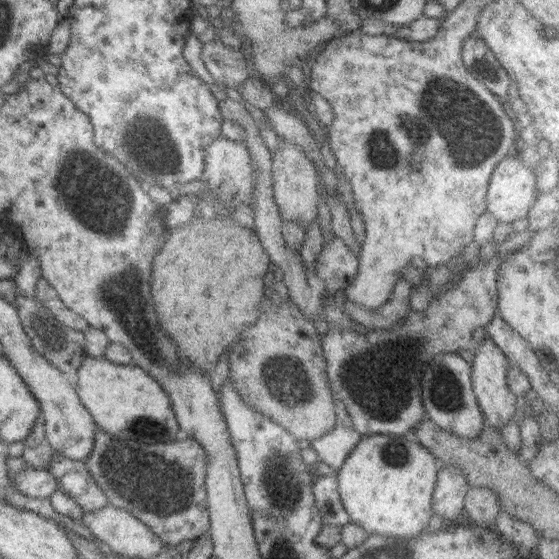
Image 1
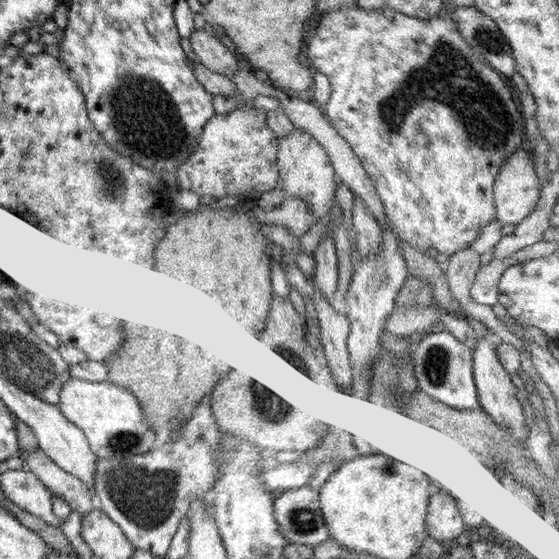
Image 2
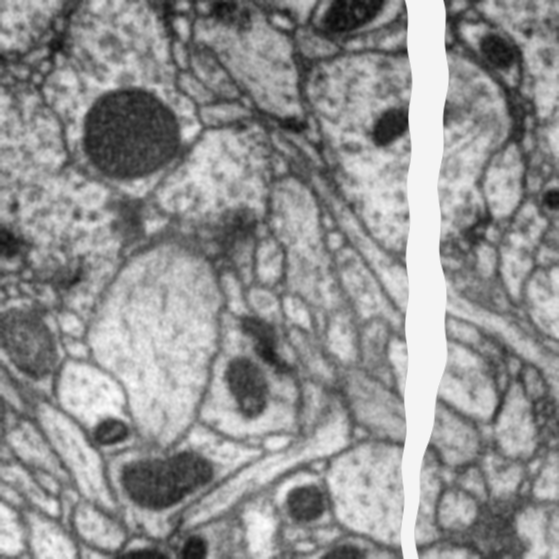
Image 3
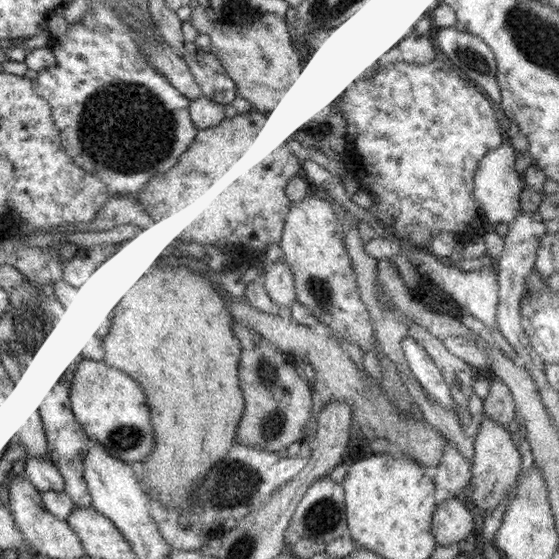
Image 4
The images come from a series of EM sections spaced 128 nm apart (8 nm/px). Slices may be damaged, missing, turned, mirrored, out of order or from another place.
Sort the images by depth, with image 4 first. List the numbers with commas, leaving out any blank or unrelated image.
4, 3, 2, 1

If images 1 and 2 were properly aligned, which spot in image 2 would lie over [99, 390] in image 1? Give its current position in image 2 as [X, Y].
[87, 410]

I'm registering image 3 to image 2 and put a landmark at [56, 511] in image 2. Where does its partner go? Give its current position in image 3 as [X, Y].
[53, 499]

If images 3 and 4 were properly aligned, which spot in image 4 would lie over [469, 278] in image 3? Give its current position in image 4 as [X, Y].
[459, 289]

